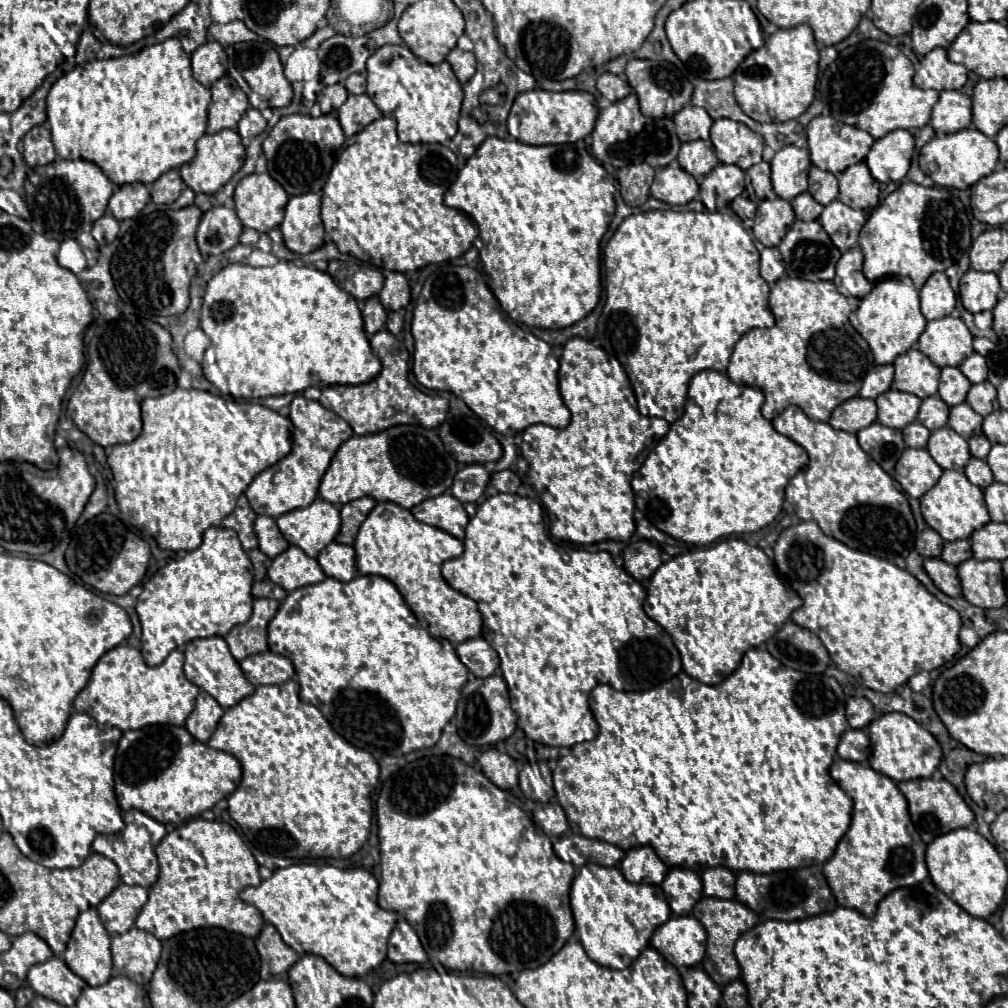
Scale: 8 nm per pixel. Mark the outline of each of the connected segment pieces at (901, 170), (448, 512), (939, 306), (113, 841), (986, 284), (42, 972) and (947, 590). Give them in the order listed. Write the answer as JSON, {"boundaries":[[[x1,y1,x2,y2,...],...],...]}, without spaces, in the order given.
{"boundaries":[[[905,129,891,131,877,139,865,157,869,171,873,171,873,179,879,183,901,181,909,171,913,147,913,135]],[[443,493,439,497,425,499,419,505,415,505,411,509,411,513,417,521,439,527,457,539,463,539,465,525,469,521,463,503,459,499,455,499,451,493]],[[933,273,919,291,921,297,921,313,927,321,949,315,955,309,957,297,949,285,945,273]],[[131,809,125,813,125,829,119,833,113,833,113,835,97,835,93,841,93,851,109,857,119,867,119,875,121,875,123,883,151,887,159,875,155,847,165,835,167,835,167,829,163,823,155,821,153,817,149,817,137,809]],[[969,269,959,283,959,297,969,313,993,309,999,299,999,279,995,273]],[[51,957,45,963,33,965,27,973,27,981,37,995,67,1007,75,1007,75,1001,85,987,85,981,77,977,61,957]],[[925,559,923,567,927,575,933,579,933,583,949,597,961,595,961,583,957,579,957,567,947,565,943,559]]]}

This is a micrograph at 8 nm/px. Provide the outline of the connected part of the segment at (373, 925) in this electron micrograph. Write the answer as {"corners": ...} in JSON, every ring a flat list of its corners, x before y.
{"corners":[[297,863,285,869,275,869,269,879,261,881,259,887,245,887,239,897,245,903,255,905,263,919,273,923,283,941,298,954,319,955,345,977,361,977,385,959,387,941,397,923,395,911,385,911,377,905,377,879,361,867,337,869,327,863]]}

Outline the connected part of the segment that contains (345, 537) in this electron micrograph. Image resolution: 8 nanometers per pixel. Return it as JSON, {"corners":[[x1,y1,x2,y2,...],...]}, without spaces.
{"corners":[[361,497,355,499,355,501,349,501,341,507,341,529,335,537,335,541,339,543,347,543,347,545,353,545,355,541,355,535,359,531,359,525,365,521,367,513,375,507,375,500,371,497]]}

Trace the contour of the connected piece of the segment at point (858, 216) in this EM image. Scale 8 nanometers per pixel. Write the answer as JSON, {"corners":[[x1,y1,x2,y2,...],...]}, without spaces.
{"corners":[[835,199,829,205,825,205,825,209,819,217,819,223,827,231,827,235,835,243,835,247,841,253,845,253,847,249,851,249,857,243,859,231,865,223,865,213,855,211,849,205]]}

